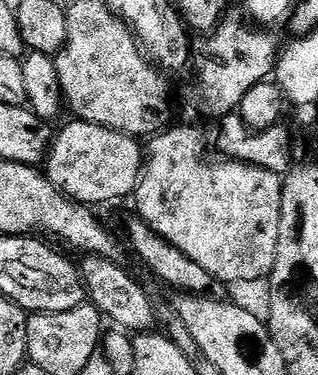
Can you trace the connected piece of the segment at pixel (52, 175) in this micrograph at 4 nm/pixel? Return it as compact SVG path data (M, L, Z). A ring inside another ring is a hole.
M74 118L62 129L57 129L56 135L51 139L50 150L46 153L44 161L44 173L52 182L52 186L58 192L63 192L70 200L75 200L77 204L88 204L99 206L98 204L110 204L113 200L122 200L133 193L138 179L142 176L144 167L144 148L135 137L117 132L105 126L96 126L92 122Z

